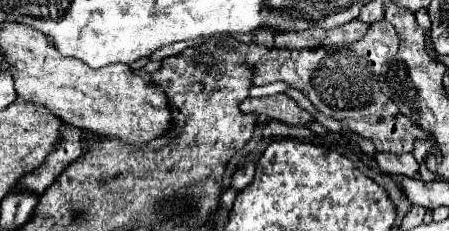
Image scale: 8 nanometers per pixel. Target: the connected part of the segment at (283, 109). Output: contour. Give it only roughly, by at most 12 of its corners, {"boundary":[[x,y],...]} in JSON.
{"boundary":[[288,95],[244,99],[242,113],[306,125],[310,113]]}

